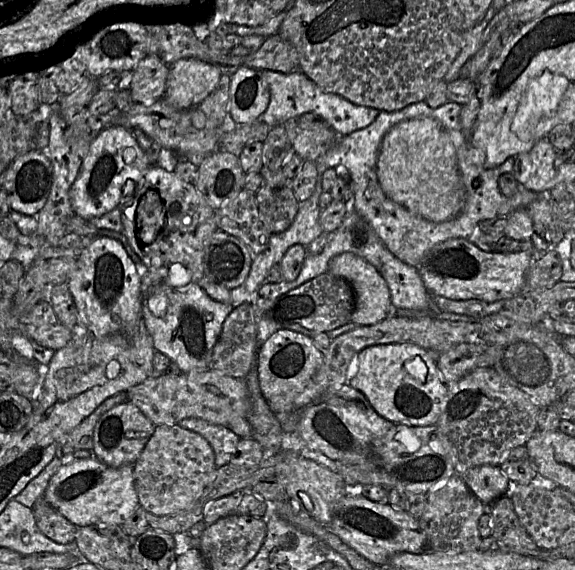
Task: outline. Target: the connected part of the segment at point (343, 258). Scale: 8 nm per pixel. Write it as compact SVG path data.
M350 252L341 253L330 261L328 272L347 280L354 290L355 309L351 322L360 326L374 325L391 315L392 303L388 285L379 271L365 259Z

